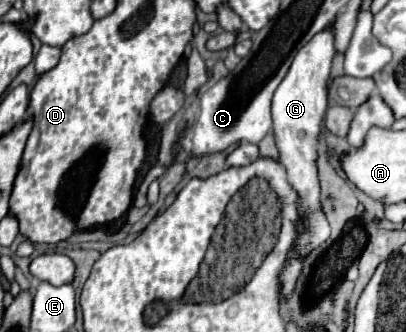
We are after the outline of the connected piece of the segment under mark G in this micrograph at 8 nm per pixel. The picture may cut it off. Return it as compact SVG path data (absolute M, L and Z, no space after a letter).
M333 24L327 26L325 30L317 32L303 48L297 50L289 72L281 80L281 84L275 90L273 96L273 134L275 142L279 148L279 160L287 170L289 182L299 194L301 208L309 220L309 230L305 230L299 238L297 244L285 264L285 270L281 274L281 292L283 296L289 296L293 290L293 284L297 282L297 272L301 272L301 260L297 258L299 254L309 252L309 248L315 248L317 244L325 242L329 238L329 224L325 216L321 214L319 198L319 176L317 176L317 142L319 142L319 132L321 132L321 120L325 116L327 108L327 80L329 80L329 70L331 62L335 56L335 44L333 44Z

